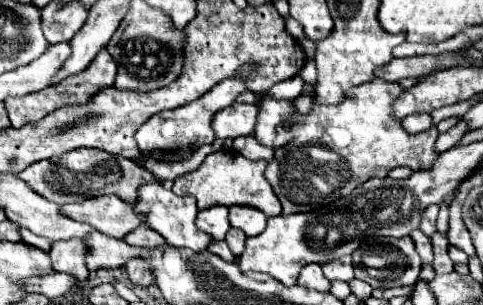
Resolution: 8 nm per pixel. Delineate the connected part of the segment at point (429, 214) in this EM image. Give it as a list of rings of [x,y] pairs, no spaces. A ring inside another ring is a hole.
[[[430,205],[422,213],[422,223],[420,223],[418,229],[426,235],[432,235],[436,231],[436,217],[438,217],[438,205]]]

